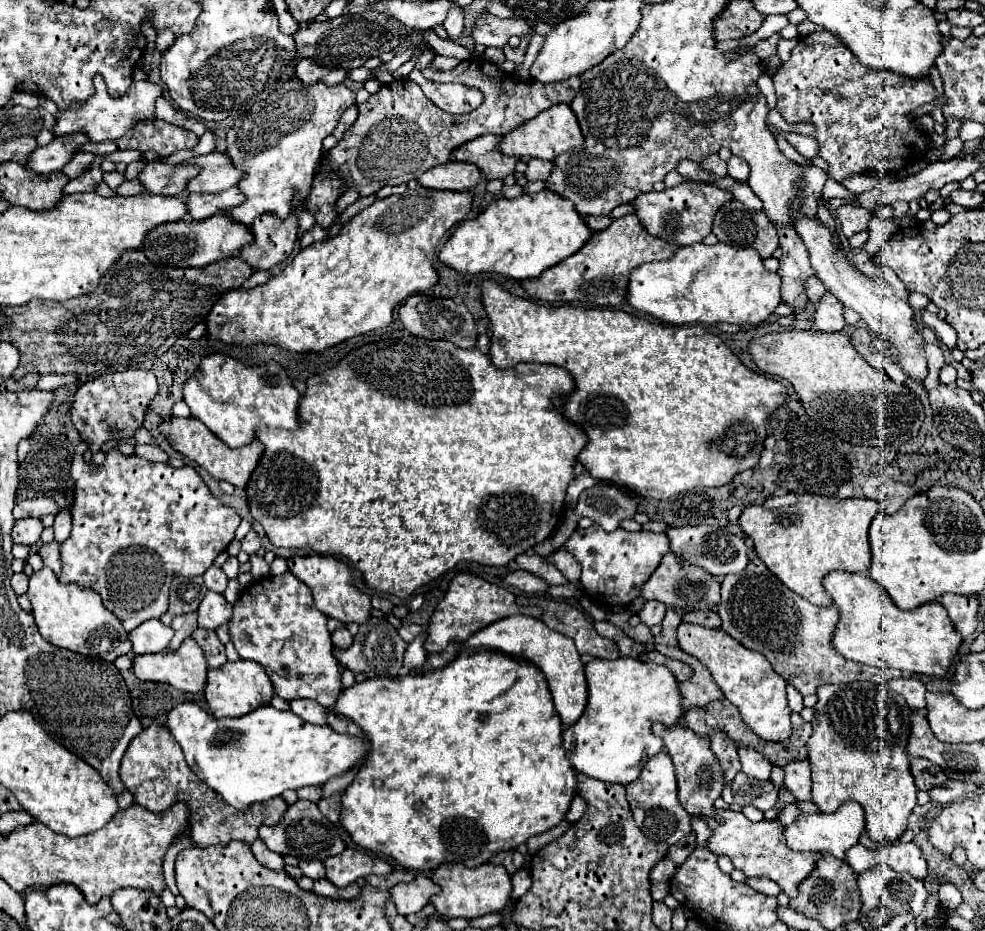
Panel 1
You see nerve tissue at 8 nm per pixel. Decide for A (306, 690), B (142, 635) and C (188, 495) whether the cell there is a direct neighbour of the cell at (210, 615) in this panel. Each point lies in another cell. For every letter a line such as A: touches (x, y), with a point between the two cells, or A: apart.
A: touches (231, 613)
B: apart
C: apart

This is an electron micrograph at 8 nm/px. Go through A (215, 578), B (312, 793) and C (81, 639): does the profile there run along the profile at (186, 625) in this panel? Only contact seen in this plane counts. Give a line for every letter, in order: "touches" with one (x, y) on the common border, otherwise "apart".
A: apart
B: apart
C: apart

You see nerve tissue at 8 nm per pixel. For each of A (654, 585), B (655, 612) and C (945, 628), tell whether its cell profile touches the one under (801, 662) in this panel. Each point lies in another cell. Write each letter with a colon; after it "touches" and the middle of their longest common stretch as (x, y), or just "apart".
A: touches (719, 593)
B: apart
C: touches (831, 639)

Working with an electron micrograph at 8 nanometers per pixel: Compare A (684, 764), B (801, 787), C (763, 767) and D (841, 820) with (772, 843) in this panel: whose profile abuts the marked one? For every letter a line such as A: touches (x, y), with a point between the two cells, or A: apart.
A: touches (709, 817)
B: apart
C: apart
D: touches (797, 850)

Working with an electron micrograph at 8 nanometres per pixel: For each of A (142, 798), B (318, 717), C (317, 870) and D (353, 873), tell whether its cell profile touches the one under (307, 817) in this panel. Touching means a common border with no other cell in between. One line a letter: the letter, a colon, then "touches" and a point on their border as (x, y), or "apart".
A: touches (272, 824)
B: apart
C: touches (311, 860)
D: touches (335, 855)

